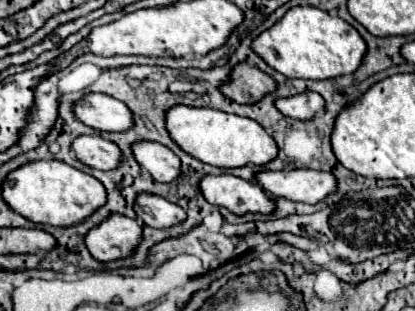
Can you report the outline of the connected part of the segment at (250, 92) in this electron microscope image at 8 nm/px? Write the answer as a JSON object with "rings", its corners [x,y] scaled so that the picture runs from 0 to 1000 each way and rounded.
{"rings":[[[578,203],[573,215],[564,215],[559,260],[549,273],[535,273],[535,299],[549,318],[569,331],[593,331],[593,338],[622,331],[636,305],[655,299],[660,286],[665,286],[665,260],[646,235],[617,215],[602,215],[593,203]]]}

